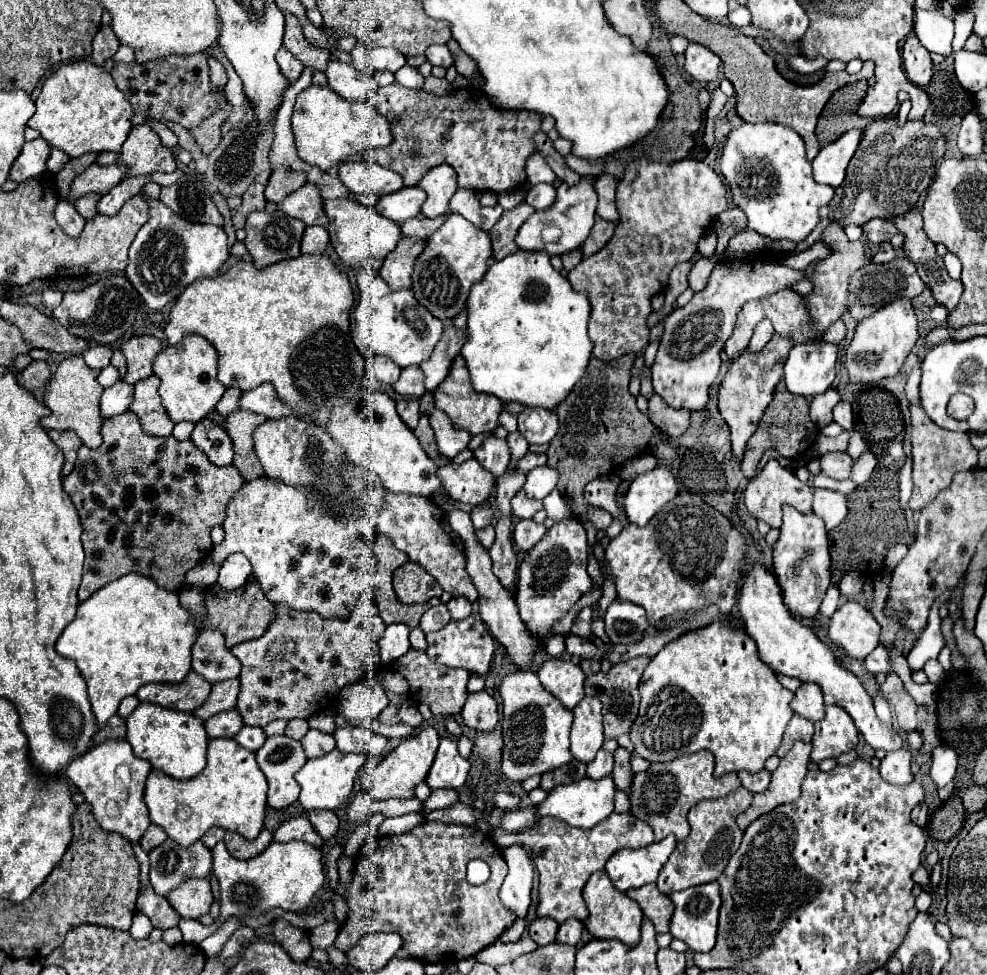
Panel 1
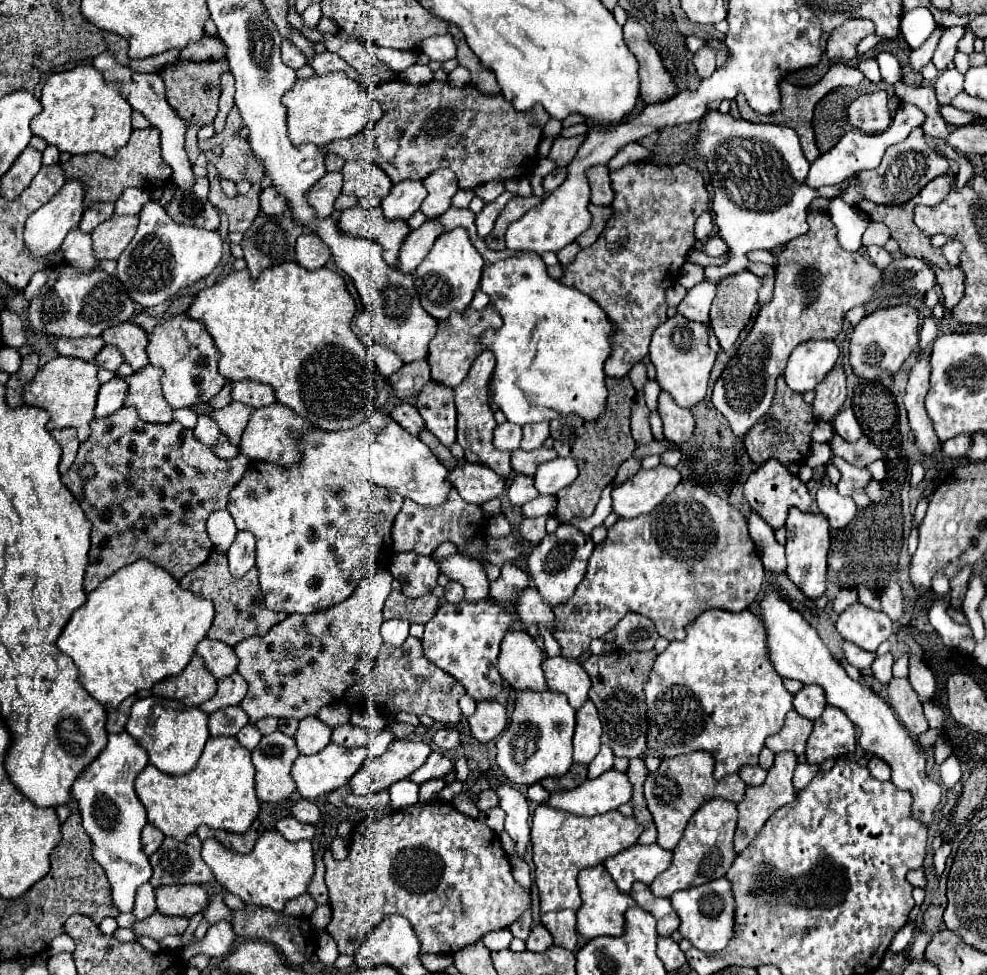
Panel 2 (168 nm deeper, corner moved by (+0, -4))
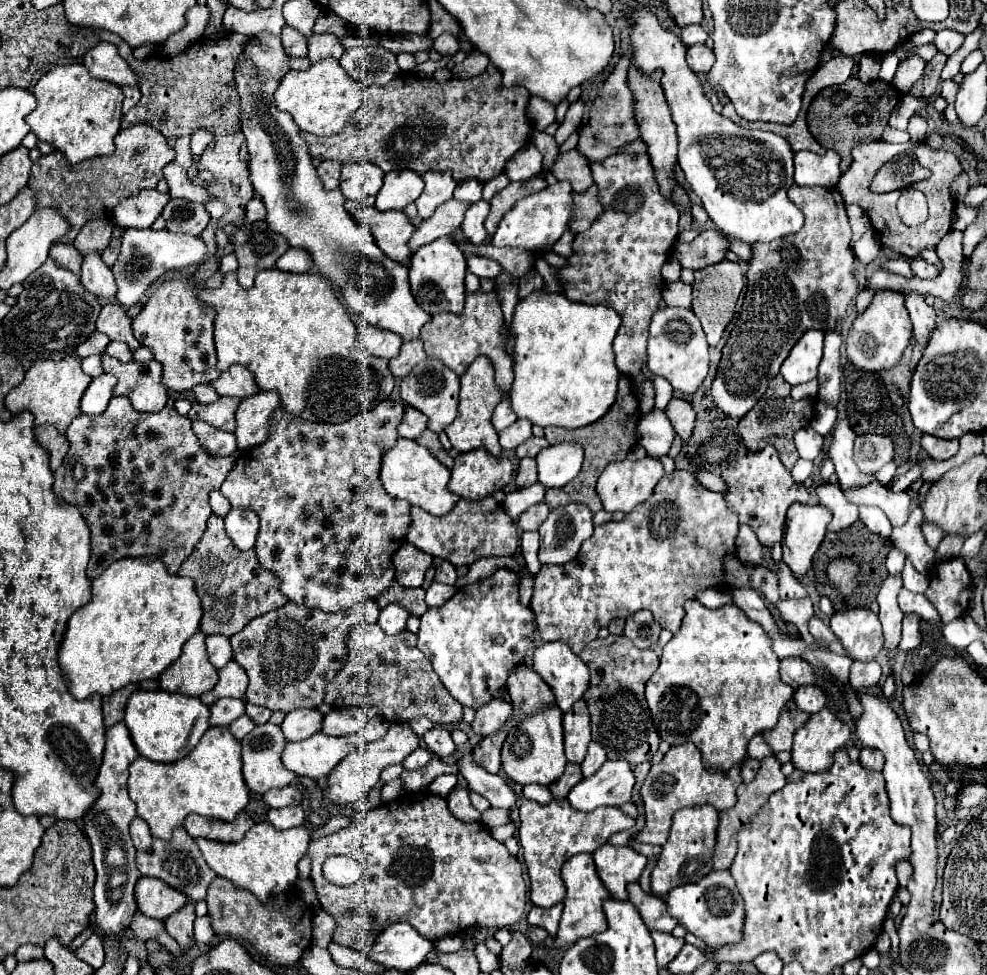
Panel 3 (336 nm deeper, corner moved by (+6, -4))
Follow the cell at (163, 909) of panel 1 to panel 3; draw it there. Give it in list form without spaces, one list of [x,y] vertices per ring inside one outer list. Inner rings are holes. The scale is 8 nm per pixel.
[[[191,901],[181,911],[165,919],[167,933],[179,943],[181,949],[189,949],[193,945],[193,921],[195,921],[195,907]]]

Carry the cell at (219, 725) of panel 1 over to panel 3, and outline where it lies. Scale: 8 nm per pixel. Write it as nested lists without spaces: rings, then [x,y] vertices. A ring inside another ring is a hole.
[[[221,699],[211,705],[211,725],[213,727],[229,727],[241,715],[245,715],[243,699]]]

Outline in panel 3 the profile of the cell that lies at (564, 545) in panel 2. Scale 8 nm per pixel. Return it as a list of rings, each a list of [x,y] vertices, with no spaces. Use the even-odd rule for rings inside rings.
[[[565,505],[549,513],[547,521],[539,527],[541,547],[539,547],[539,563],[541,565],[567,565],[579,555],[581,543],[591,537],[593,523],[591,511],[585,505]]]

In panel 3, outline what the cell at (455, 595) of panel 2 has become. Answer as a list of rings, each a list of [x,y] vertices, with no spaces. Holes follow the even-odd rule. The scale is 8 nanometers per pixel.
[[[441,561],[441,563],[437,565],[435,581],[437,581],[437,583],[443,583],[443,585],[455,585],[455,581],[457,581],[455,565],[449,563],[449,561]]]

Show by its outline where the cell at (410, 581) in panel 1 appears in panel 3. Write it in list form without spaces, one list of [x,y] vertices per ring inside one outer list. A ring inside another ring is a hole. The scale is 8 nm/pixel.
[[[409,543],[401,545],[391,559],[395,567],[395,581],[403,587],[421,587],[425,571],[433,563],[433,557],[429,557],[429,553],[421,553],[421,549]]]

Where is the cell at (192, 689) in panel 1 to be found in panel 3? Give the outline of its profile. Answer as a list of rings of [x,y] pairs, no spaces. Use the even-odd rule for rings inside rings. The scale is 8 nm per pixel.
[[[195,633],[181,653],[181,657],[161,673],[159,689],[169,693],[181,693],[189,697],[201,697],[217,683],[217,669],[207,659],[205,633]]]

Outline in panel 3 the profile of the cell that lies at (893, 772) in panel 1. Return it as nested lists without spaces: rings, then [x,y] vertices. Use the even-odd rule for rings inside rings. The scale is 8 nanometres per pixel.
[[[861,749],[859,763],[861,763],[867,771],[881,771],[881,769],[883,769],[883,757],[881,757],[881,753],[877,753],[875,749]]]

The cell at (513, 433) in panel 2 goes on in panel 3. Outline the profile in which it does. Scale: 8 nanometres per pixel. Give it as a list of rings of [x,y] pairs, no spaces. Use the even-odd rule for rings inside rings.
[[[503,399],[497,407],[495,407],[495,411],[493,411],[493,417],[491,417],[491,423],[493,423],[493,427],[495,427],[495,431],[503,431],[503,429],[507,429],[509,425],[513,425],[517,421],[517,417],[515,417],[515,413],[509,409],[509,401],[507,399]]]

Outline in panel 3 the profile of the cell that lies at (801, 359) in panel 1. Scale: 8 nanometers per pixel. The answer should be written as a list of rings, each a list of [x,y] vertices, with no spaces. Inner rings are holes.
[[[809,331],[791,349],[789,357],[781,365],[781,375],[789,385],[807,383],[817,377],[817,367],[823,357],[823,337],[821,331]]]

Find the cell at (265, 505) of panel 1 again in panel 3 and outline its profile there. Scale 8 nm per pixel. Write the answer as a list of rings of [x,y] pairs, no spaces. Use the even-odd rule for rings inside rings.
[[[381,401],[367,413],[361,413],[345,423],[329,425],[303,421],[301,417],[291,415],[283,407],[279,407],[271,417],[269,439],[253,449],[239,453],[233,473],[229,473],[219,491],[233,507],[251,509],[257,513],[257,559],[263,569],[277,575],[279,591],[287,597],[287,601],[301,607],[305,605],[335,613],[346,609],[343,606],[347,606],[347,603],[343,605],[343,600],[347,602],[352,598],[354,601],[356,598],[360,603],[360,579],[367,577],[369,573],[375,571],[379,589],[385,589],[393,579],[391,555],[395,553],[395,541],[397,547],[403,543],[411,505],[407,501],[389,497],[381,487],[379,461],[381,453],[393,447],[393,441],[399,439],[397,425],[401,423],[403,411],[405,407],[399,401]]]

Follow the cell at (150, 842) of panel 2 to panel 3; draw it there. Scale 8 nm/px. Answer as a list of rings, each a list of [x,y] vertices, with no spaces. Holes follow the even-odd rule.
[[[135,817],[133,823],[131,823],[131,839],[133,839],[133,845],[139,851],[149,851],[151,849],[153,835],[149,831],[149,825],[141,817]]]

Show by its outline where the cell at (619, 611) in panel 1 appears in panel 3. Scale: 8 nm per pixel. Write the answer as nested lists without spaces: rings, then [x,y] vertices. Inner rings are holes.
[[[637,611],[625,619],[623,635],[633,641],[635,647],[649,649],[657,643],[659,631],[661,627],[657,625],[657,621],[653,621],[653,615],[649,611]]]

